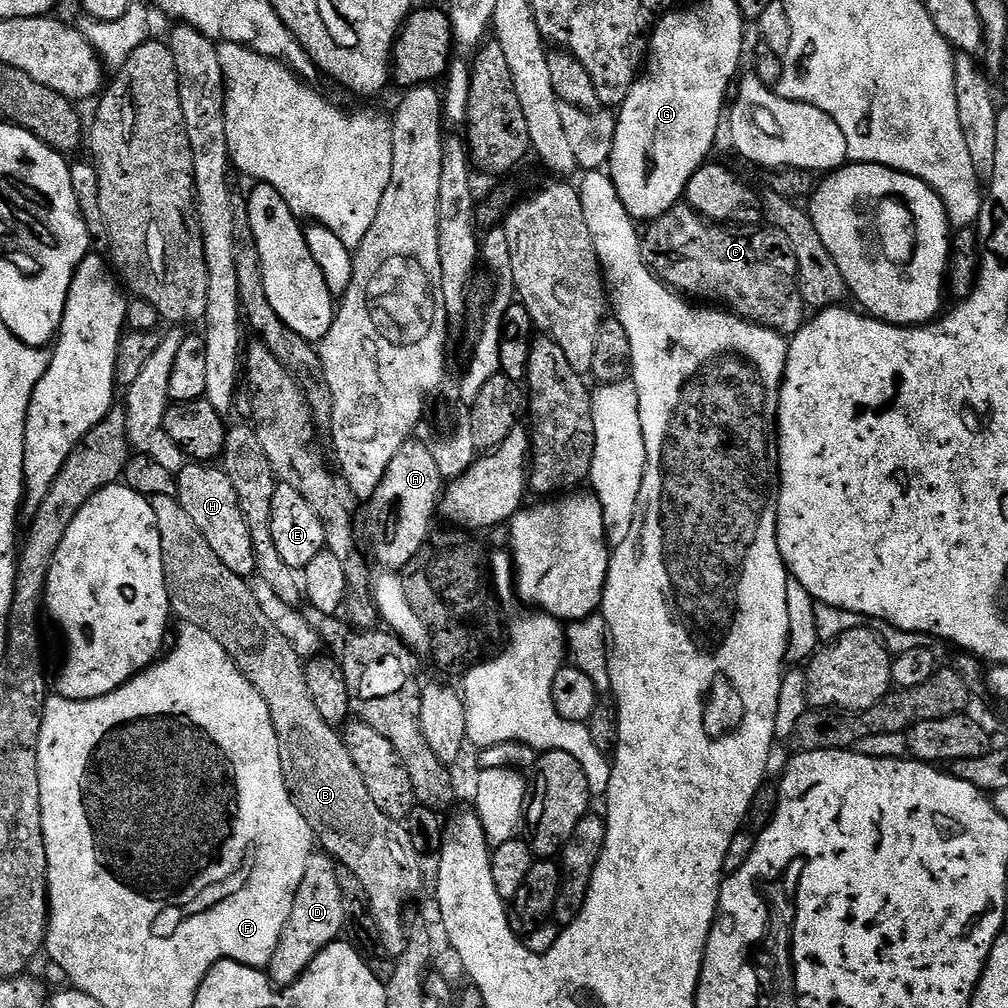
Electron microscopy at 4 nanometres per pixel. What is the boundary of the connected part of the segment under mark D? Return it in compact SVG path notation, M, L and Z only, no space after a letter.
M313 851L310 862L306 862L302 886L298 886L298 894L294 898L294 910L290 910L290 922L286 922L286 930L282 930L278 950L274 950L274 958L270 958L266 969L273 984L293 984L308 969L310 962L314 962L322 949L341 939L343 932L340 931L346 928L350 917L348 907L344 904L342 886L338 882L339 873L337 861L327 852Z

